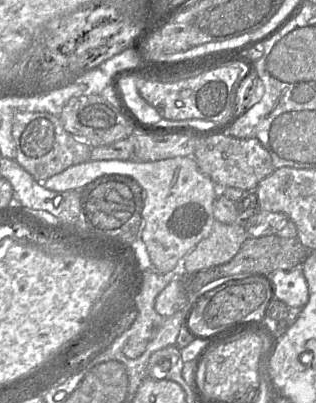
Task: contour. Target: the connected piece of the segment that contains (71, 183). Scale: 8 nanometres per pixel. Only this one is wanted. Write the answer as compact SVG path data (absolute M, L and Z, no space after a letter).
M177 156L157 161L87 160L68 167L43 185L64 192L82 188L103 175L129 176L145 190L142 209L142 240L158 272L169 272L178 261L211 232L215 218L213 202L220 188L198 168L193 156Z

